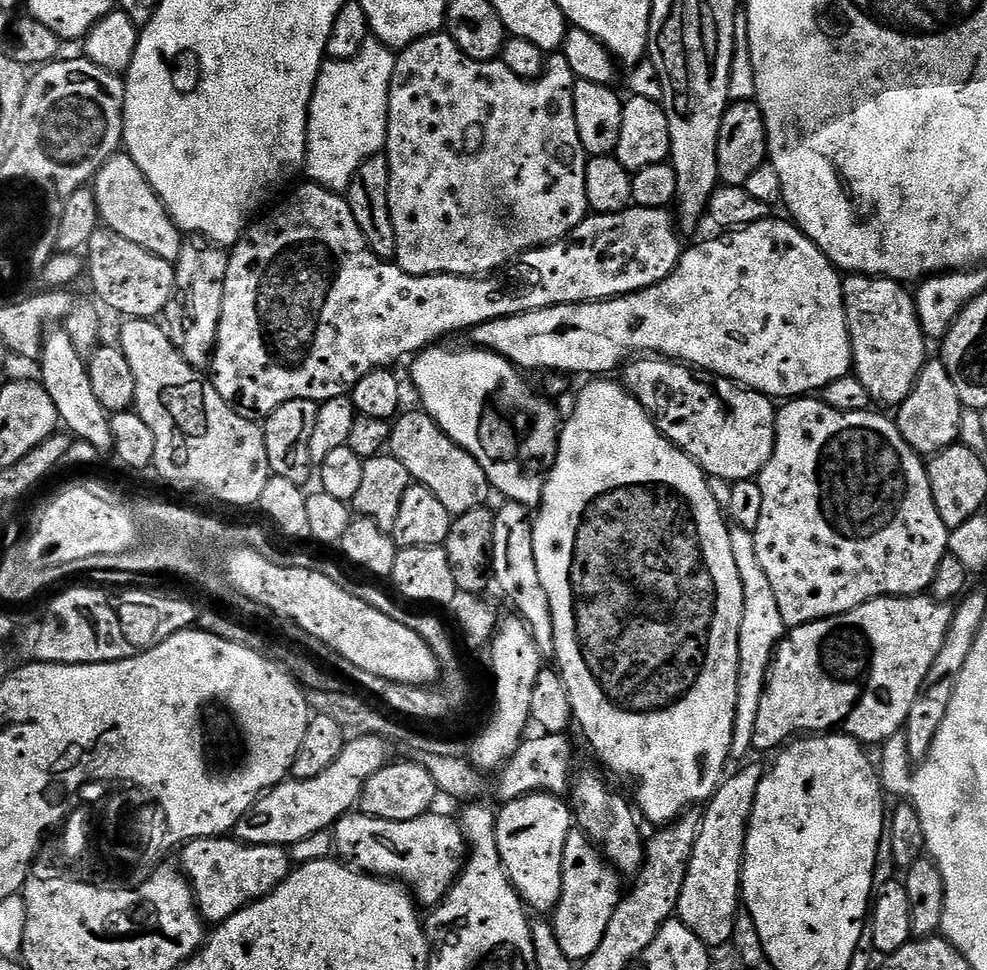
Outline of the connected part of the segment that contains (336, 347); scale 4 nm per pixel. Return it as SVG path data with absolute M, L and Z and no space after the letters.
M304 182L304 185L277 210L273 216L265 220L257 219L240 237L239 242L231 249L226 266L226 286L222 298L222 318L218 322L216 347L210 361L210 382L218 390L218 394L234 409L239 416L247 420L263 422L268 419L278 406L295 400L315 400L323 402L339 396L348 396L366 374L373 368L391 369L392 364L399 362L403 356L415 357L425 348L435 345L443 336L451 332L467 333L482 323L480 316L480 291L485 281L467 276L411 276L400 268L400 265L387 260L380 260L370 250L362 230L358 230L358 222L354 222L354 214L350 210L347 199L339 192L322 188L319 184Z

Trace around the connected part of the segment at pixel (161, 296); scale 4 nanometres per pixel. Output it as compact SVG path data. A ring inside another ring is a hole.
M100 226L90 238L86 247L86 276L92 279L92 288L96 296L112 312L121 312L121 317L133 320L150 320L167 313L168 305L176 295L176 266L166 258L158 258L150 254L150 250L142 250L142 246L134 246L134 242L122 238L122 234L114 234L109 228Z

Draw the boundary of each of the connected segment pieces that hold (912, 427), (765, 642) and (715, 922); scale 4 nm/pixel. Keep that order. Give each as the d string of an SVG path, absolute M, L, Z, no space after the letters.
M932 358L924 365L912 393L898 405L900 413L894 416L894 423L902 438L906 438L921 458L931 458L959 441L960 419L965 410L943 359Z
M733 527L730 531L730 550L734 550L734 562L738 565L738 578L742 578L742 594L744 595L744 609L742 610L742 626L740 627L740 673L738 674L738 706L736 707L736 717L734 718L734 734L732 735L732 754L731 759L747 761L748 755L753 755L754 749L754 722L758 722L758 706L762 706L762 694L768 682L772 661L776 654L776 649L781 640L785 639L786 629L782 622L782 610L778 610L778 598L774 598L774 589L770 586L770 578L766 578L766 570L762 570L762 562L758 562L758 550L754 550L754 538L752 533L744 528Z
M751 764L744 766L749 768L744 768L733 776L731 773L712 795L712 799L707 801L686 882L682 886L682 894L676 907L678 919L690 930L694 930L694 934L698 934L700 941L707 944L709 949L731 941L734 926L742 912L740 872L744 868L744 843L748 837L748 819L752 813L756 791L765 773L763 767Z

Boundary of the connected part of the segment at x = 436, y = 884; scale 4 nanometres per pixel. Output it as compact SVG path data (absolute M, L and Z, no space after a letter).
M433 810L427 816L394 822L353 811L334 825L336 848L341 852L339 855L359 871L378 877L387 874L391 879L411 886L421 905L435 906L456 885L464 861L468 859L468 844L464 841L459 819L452 817L451 820L448 816L439 816L438 812Z

